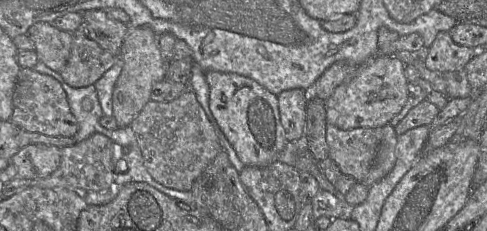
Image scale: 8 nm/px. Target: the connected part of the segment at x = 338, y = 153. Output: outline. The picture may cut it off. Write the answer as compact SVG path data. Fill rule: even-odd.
M332 124L326 125L328 157L337 164L342 174L352 176L357 182L363 182L374 165L382 138L382 127L341 130Z

